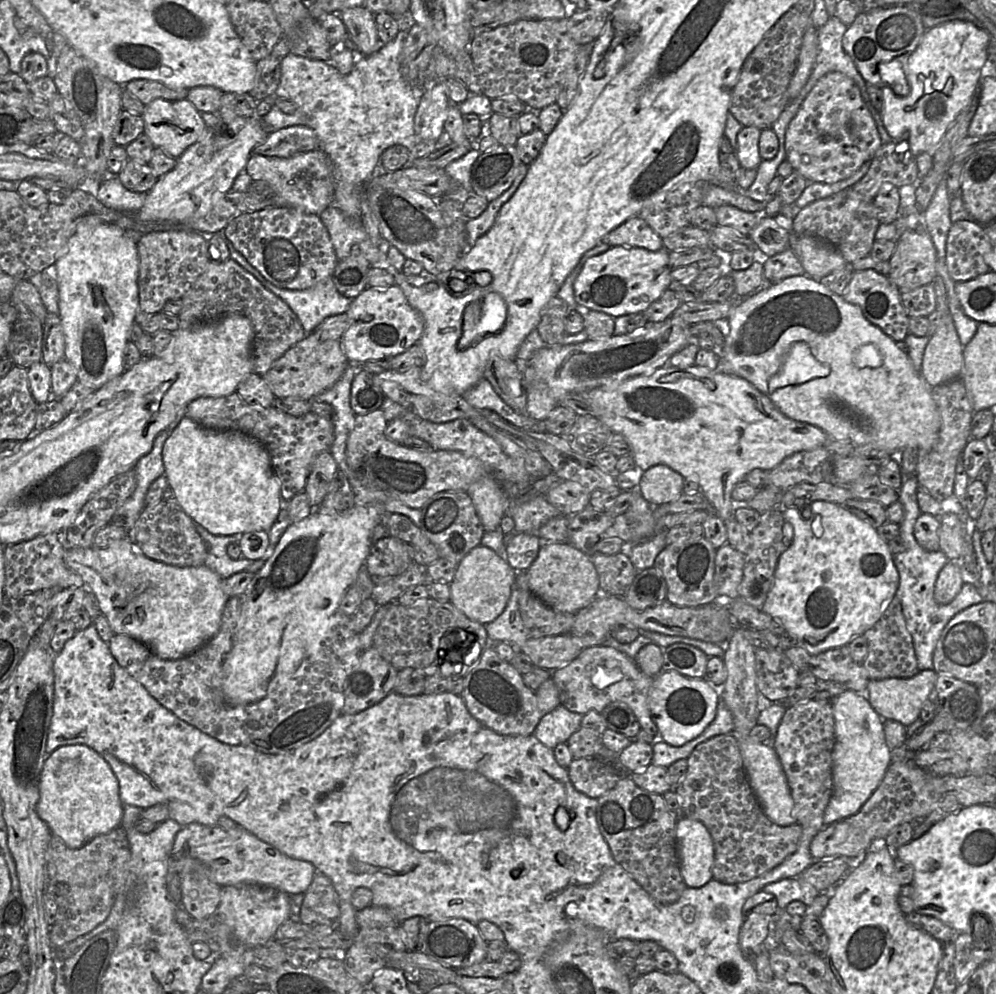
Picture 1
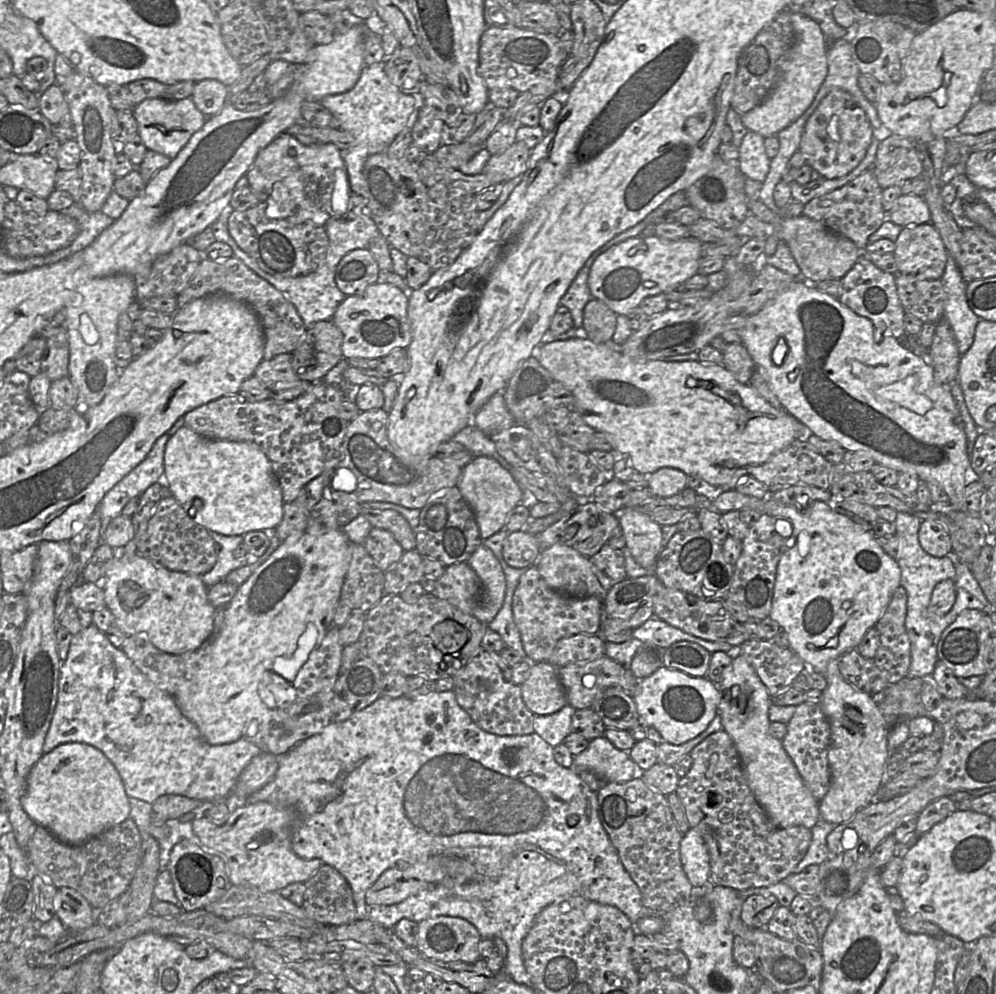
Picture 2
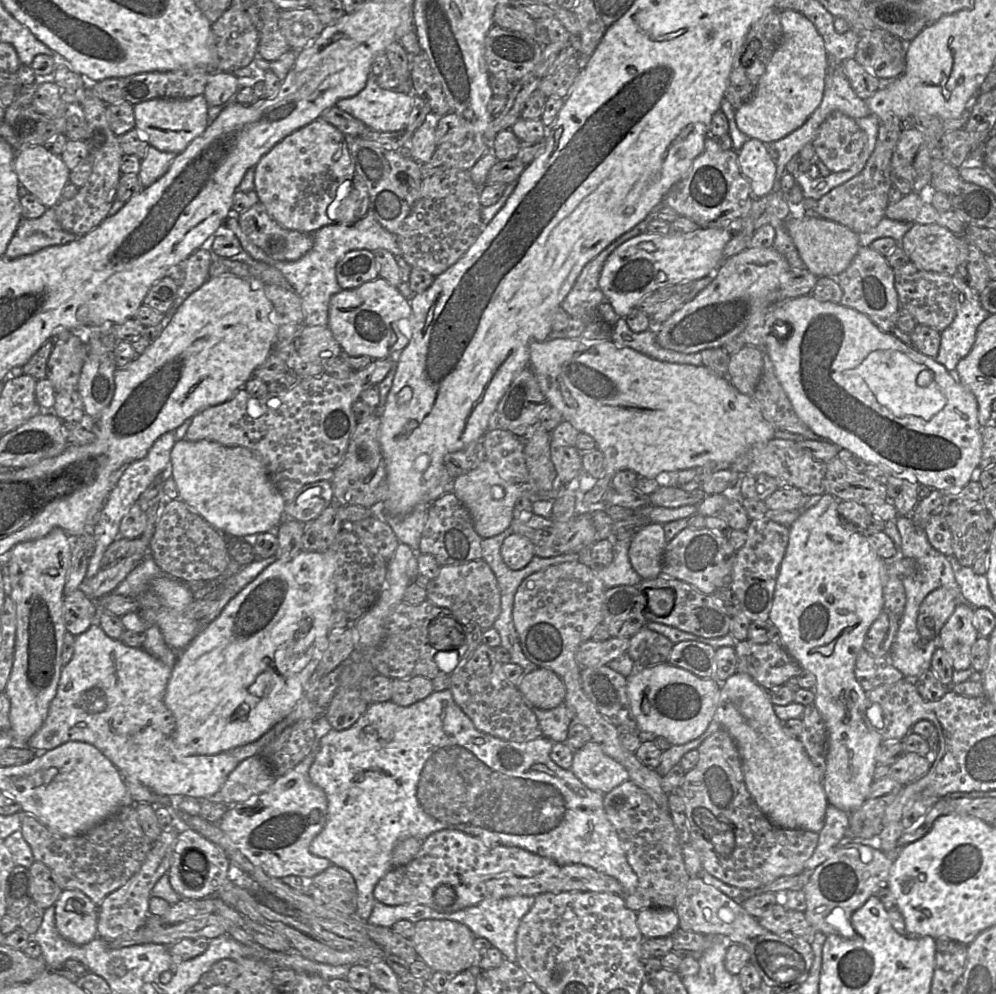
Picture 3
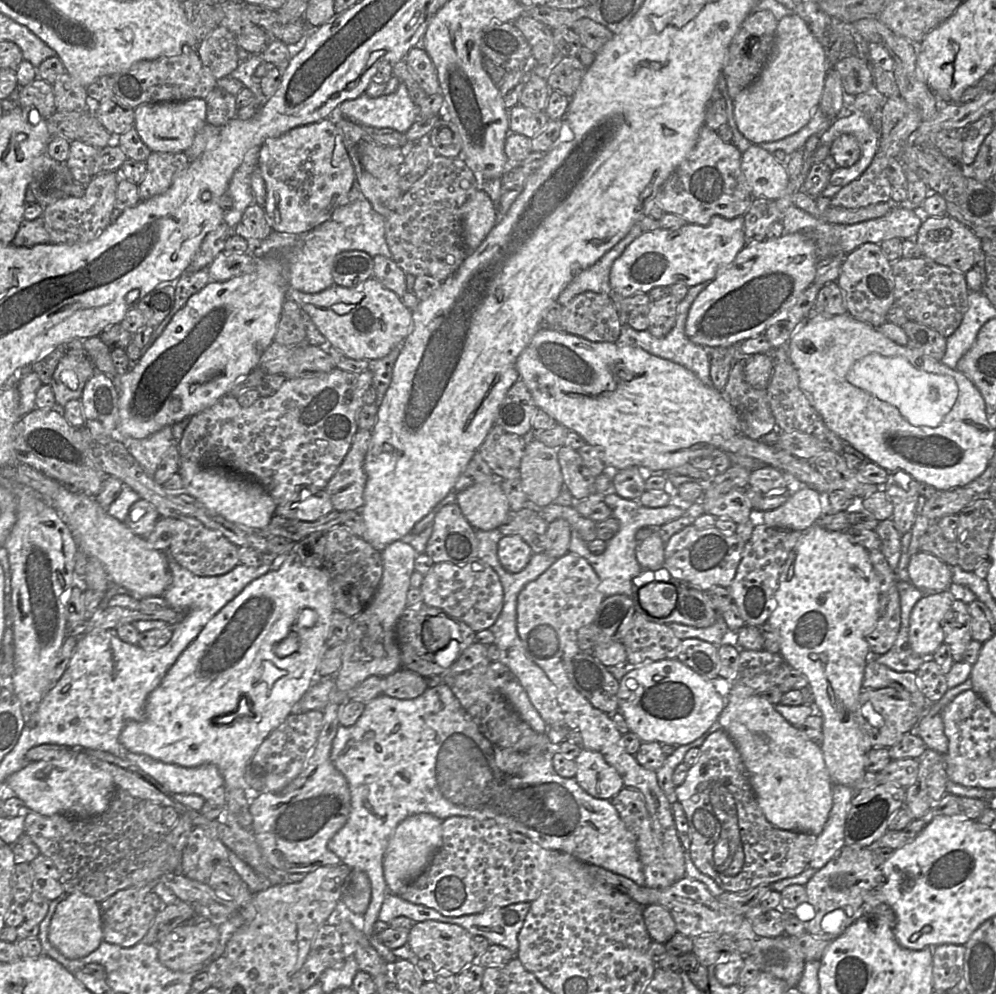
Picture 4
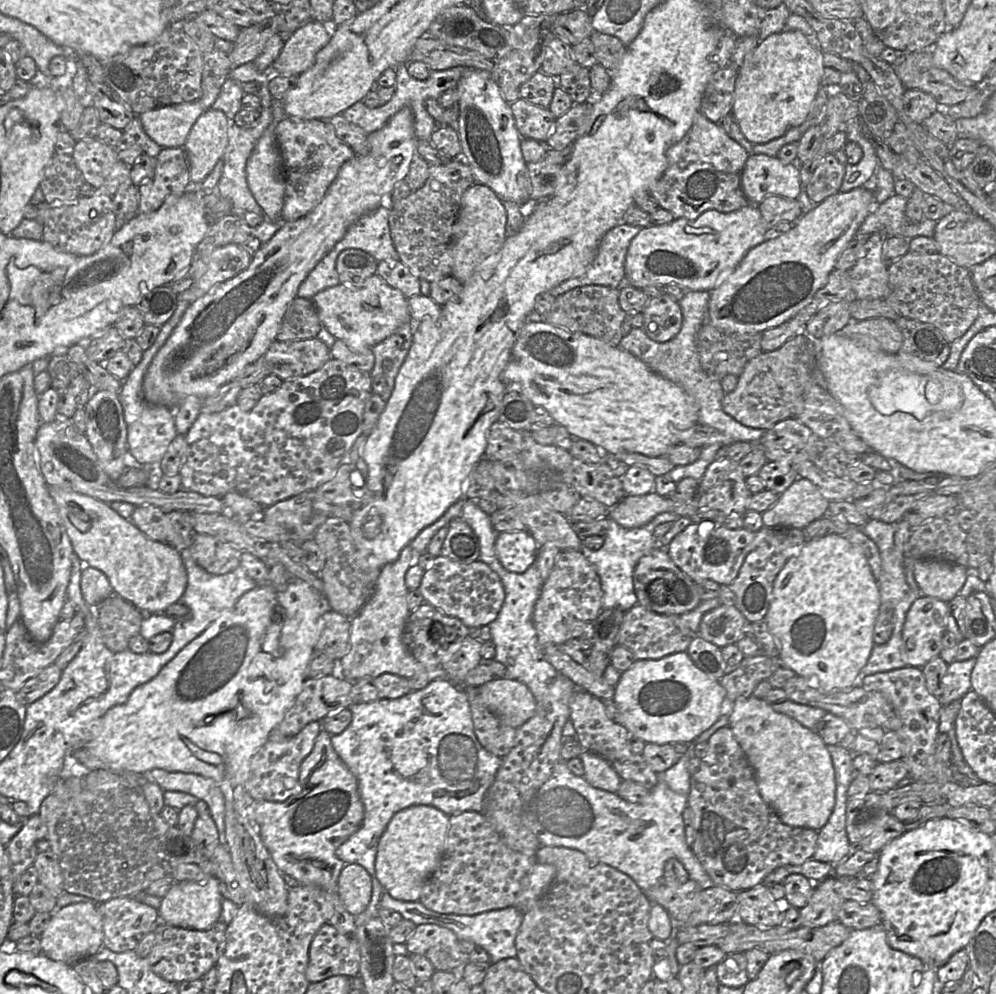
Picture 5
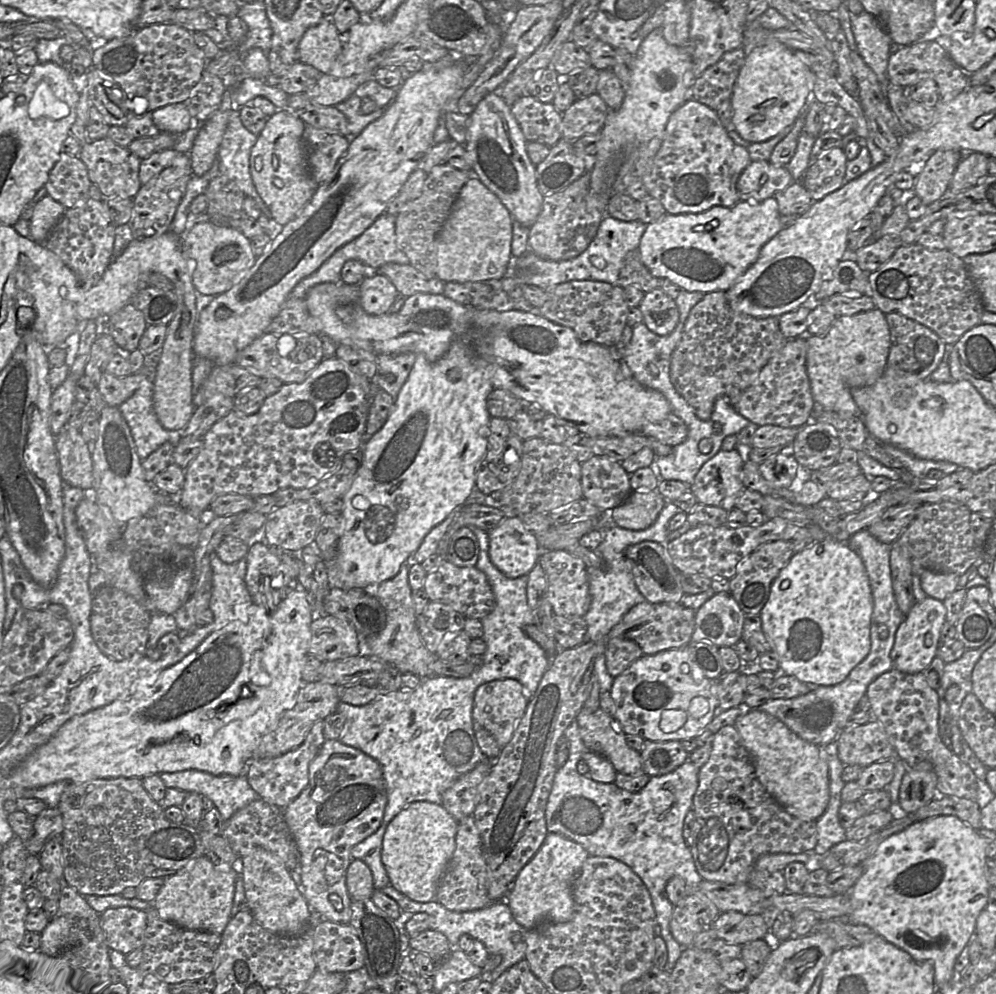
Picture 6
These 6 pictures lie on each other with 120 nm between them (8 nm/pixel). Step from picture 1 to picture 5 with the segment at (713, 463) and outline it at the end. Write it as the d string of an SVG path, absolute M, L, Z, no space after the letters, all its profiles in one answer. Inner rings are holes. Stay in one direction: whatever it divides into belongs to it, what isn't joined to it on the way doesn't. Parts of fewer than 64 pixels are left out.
M546 321L525 322L502 379L505 383L520 383L535 406L545 408L557 424L567 428L572 435L593 443L605 455L629 452L649 457L666 456L672 447L680 443L680 434L698 422L697 405L684 390L654 372L637 357L619 346Z

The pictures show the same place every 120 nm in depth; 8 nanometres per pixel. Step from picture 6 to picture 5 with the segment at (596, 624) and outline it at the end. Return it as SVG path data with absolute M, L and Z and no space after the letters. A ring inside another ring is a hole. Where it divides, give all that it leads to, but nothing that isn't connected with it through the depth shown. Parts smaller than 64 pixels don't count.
M663 512L656 515L648 524L632 529L624 528L610 518L604 544L599 550L582 545L581 552L593 564L600 577L603 590L602 609L618 607L628 611L638 603L633 585L635 567L651 550L661 548L660 540L653 535L655 527L664 522L674 522L678 518L679 516L672 512Z

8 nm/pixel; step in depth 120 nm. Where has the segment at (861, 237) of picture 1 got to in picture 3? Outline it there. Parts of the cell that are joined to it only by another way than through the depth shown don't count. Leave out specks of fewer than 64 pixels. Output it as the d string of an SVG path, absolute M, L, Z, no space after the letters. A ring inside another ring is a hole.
M898 117L881 119L875 149L863 170L855 177L832 189L817 201L816 215L844 225L857 234L866 232L885 217L891 185L891 159L903 122Z

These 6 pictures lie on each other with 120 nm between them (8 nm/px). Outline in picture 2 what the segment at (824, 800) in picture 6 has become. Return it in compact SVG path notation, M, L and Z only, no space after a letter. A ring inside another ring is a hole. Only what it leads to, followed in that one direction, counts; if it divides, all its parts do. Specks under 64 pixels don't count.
M733 653L731 663L722 673L721 682L716 685L718 685L720 692L718 713L721 716L723 729L733 739L742 763L746 782L757 802L770 821L778 828L804 826L812 829L820 819L820 802L813 797L810 790L805 786L795 764L785 751L782 740L774 738L769 732L771 721L768 712L771 705L771 696L756 671L743 655Z

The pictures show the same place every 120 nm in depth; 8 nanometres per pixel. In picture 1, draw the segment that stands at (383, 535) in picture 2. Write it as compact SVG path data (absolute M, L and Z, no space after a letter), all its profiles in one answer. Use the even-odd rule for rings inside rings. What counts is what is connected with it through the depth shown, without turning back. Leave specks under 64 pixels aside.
M392 536L372 543L365 568L372 577L402 574L413 562L407 546Z

